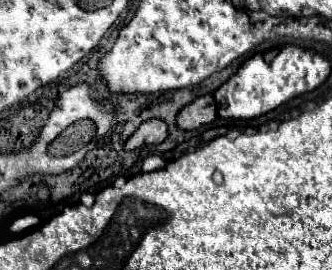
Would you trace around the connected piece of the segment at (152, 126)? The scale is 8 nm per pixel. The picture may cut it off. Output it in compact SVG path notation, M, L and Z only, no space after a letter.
M153 118L143 122L135 134L125 142L125 150L135 150L147 144L161 144L169 136L169 128L161 118Z

